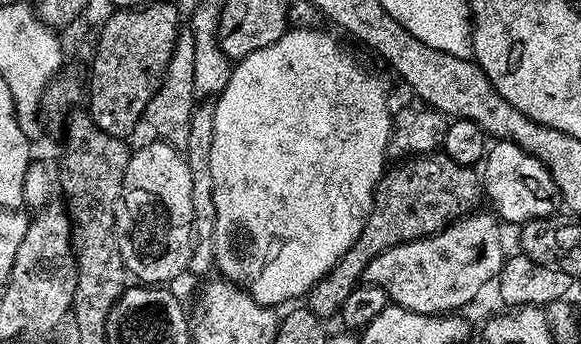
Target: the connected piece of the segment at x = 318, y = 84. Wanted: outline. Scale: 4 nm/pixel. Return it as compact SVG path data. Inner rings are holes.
M302 25L297 28L299 31L293 29L287 30L284 35L274 43L268 45L266 48L256 49L255 52L248 53L243 59L237 60L233 64L230 80L222 94L217 96L216 102L213 104L214 110L214 132L212 133L211 145L211 171L212 171L212 189L214 190L214 207L216 209L215 217L215 232L212 233L214 262L213 266L216 268L217 274L221 278L231 282L242 285L243 290L249 292L256 302L262 306L279 306L278 303L294 299L302 296L302 298L309 294L311 288L314 287L316 281L320 281L329 271L332 270L340 261L340 257L344 257L344 253L348 253L348 249L352 249L352 245L360 237L360 233L366 224L366 218L369 217L371 209L374 207L374 192L378 190L378 181L384 174L384 168L387 166L388 152L390 149L390 128L392 126L392 107L390 111L390 103L386 100L386 83L374 71L366 71L366 67L349 51L346 47L341 47L332 36L326 31L310 31L309 26Z

